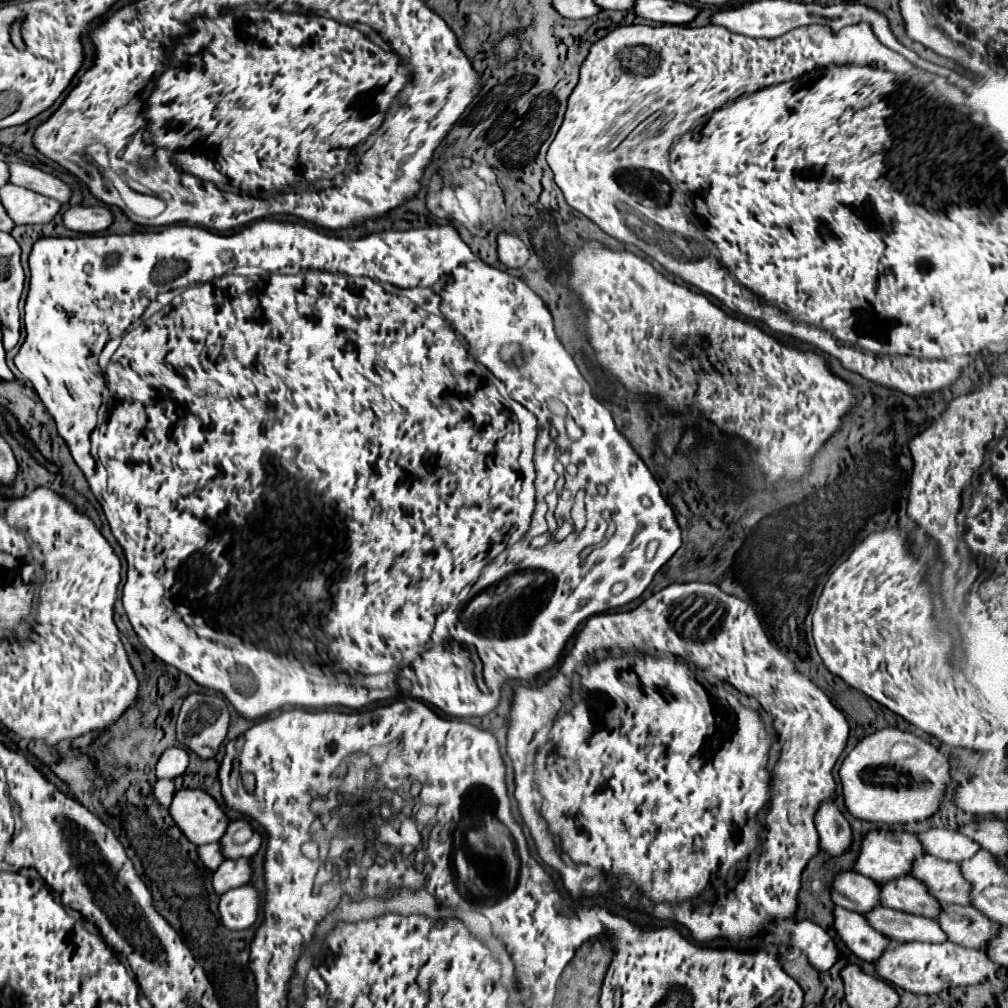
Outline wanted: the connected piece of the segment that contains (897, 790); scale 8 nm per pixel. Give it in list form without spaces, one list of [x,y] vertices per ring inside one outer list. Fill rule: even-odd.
[[[884,728],[860,740],[840,766],[838,774],[850,814],[878,824],[910,824],[928,820],[940,812],[946,790],[952,784],[948,756],[930,742],[898,728]],[[896,742],[908,742],[910,746],[916,746],[916,754],[912,758],[892,760],[890,748]]]

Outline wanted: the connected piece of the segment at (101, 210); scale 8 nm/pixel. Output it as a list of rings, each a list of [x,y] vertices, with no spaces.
[[[76,206],[64,214],[64,226],[76,232],[84,232],[84,234],[104,232],[110,228],[112,222],[114,222],[112,210],[106,206],[94,206],[94,208]]]

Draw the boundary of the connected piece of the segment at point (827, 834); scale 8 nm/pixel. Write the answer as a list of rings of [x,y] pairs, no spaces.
[[[826,802],[816,814],[816,830],[820,834],[820,846],[832,854],[842,856],[852,846],[852,828],[834,802]]]

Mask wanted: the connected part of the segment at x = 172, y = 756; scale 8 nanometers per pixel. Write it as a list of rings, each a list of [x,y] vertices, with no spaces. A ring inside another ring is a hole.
[[[178,746],[168,748],[156,764],[156,776],[158,778],[178,778],[186,772],[188,764],[190,764],[190,754],[184,748],[178,748]]]

